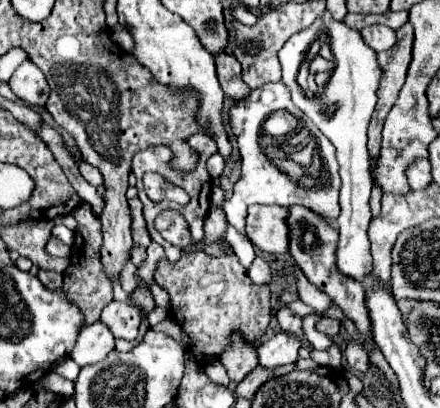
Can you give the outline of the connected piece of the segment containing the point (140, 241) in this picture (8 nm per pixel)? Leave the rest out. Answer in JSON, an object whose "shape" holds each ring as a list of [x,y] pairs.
{"shape":[[[132,199],[130,209],[132,209],[132,239],[134,239],[134,247],[148,247],[152,243],[152,239],[150,239],[150,235],[146,231],[146,221],[142,217],[142,201]]]}

